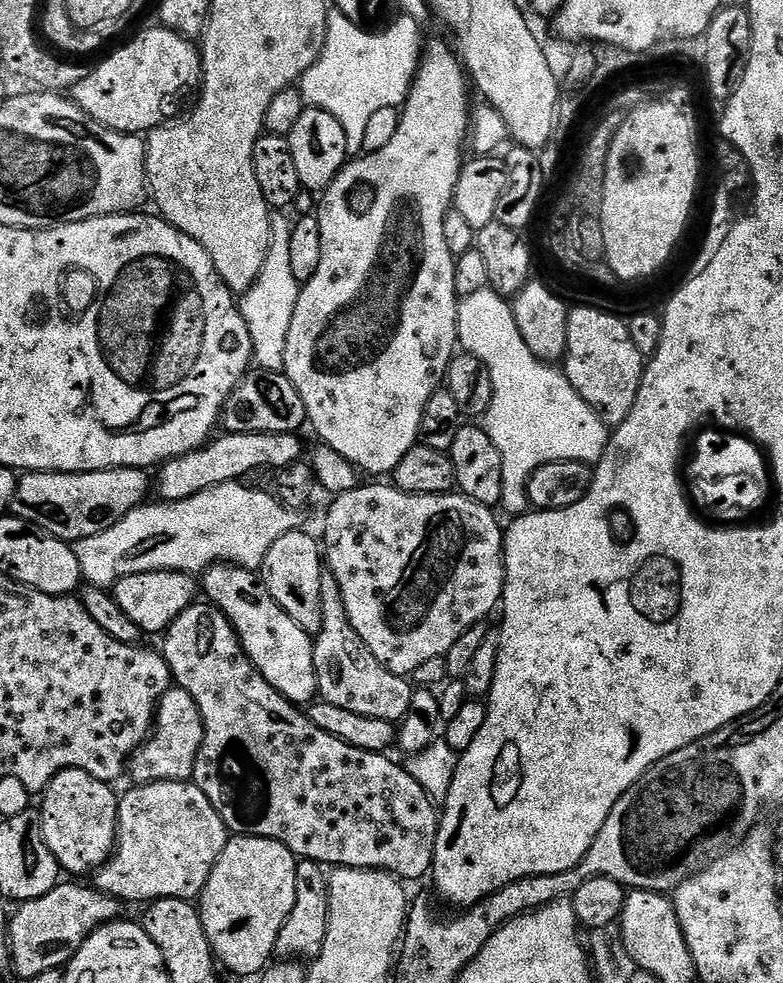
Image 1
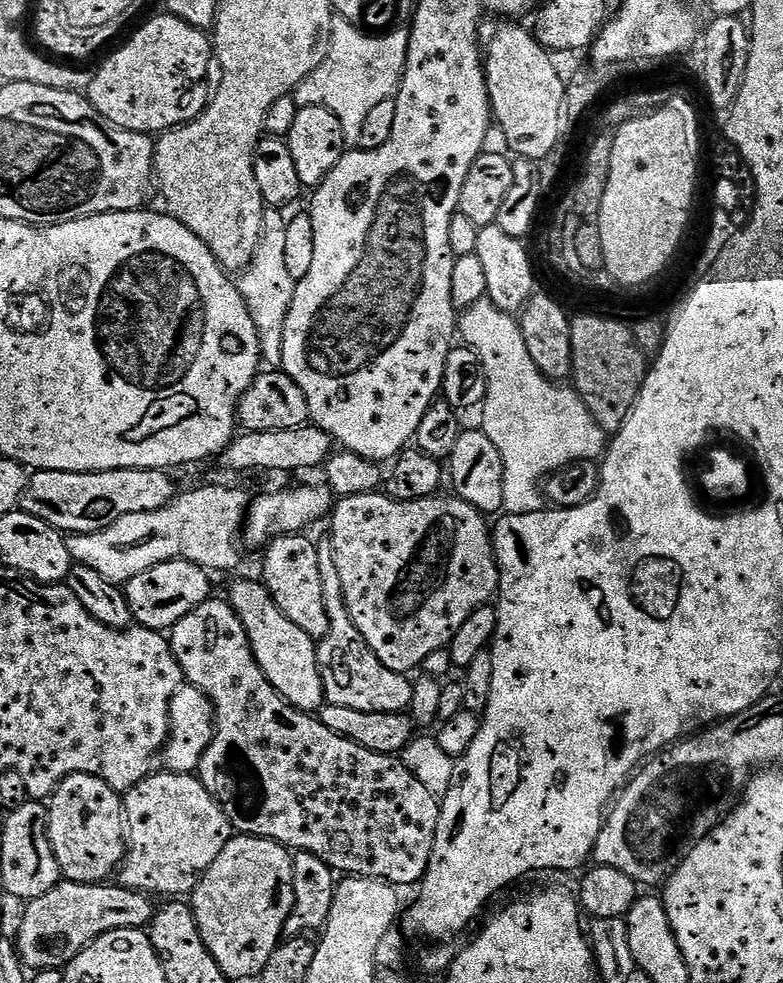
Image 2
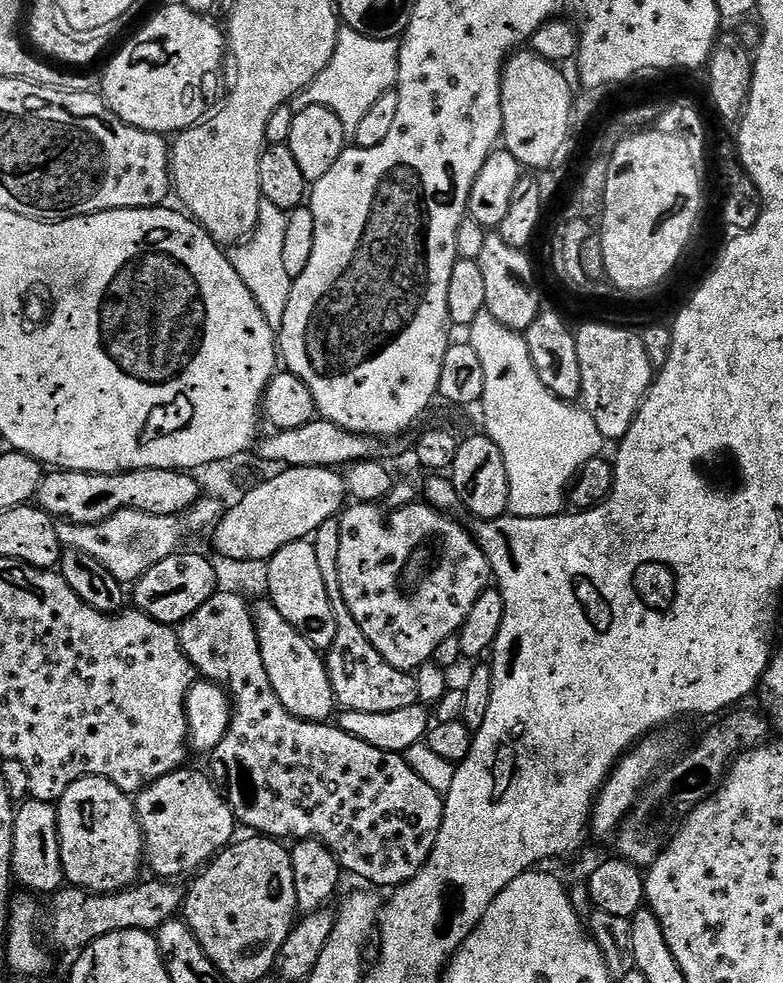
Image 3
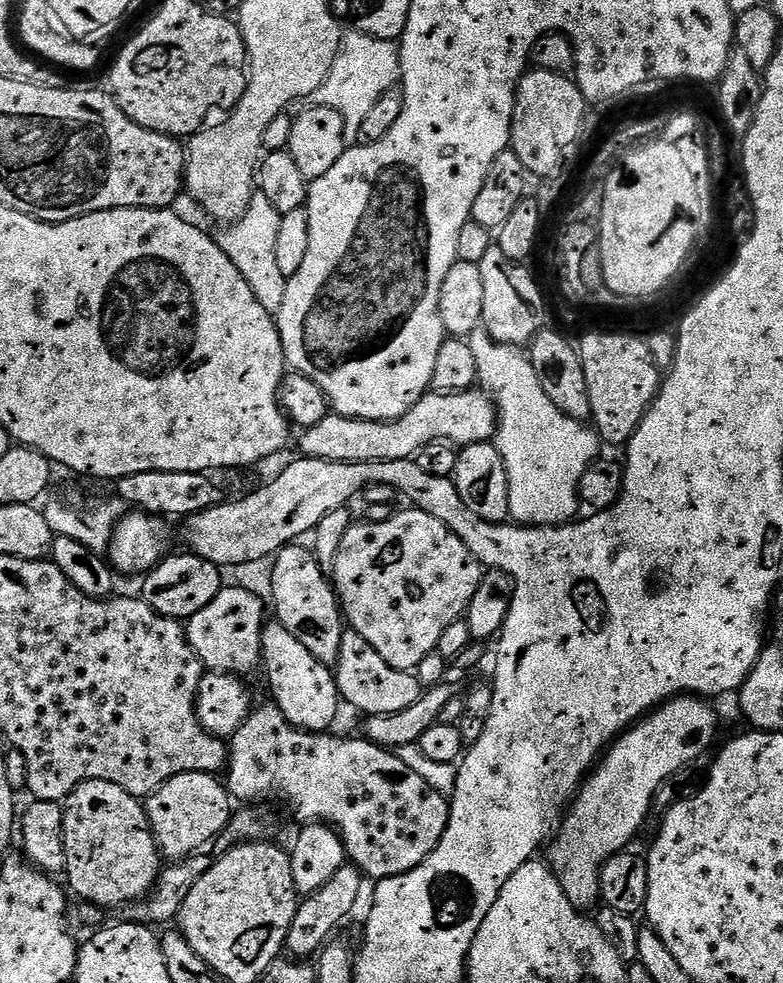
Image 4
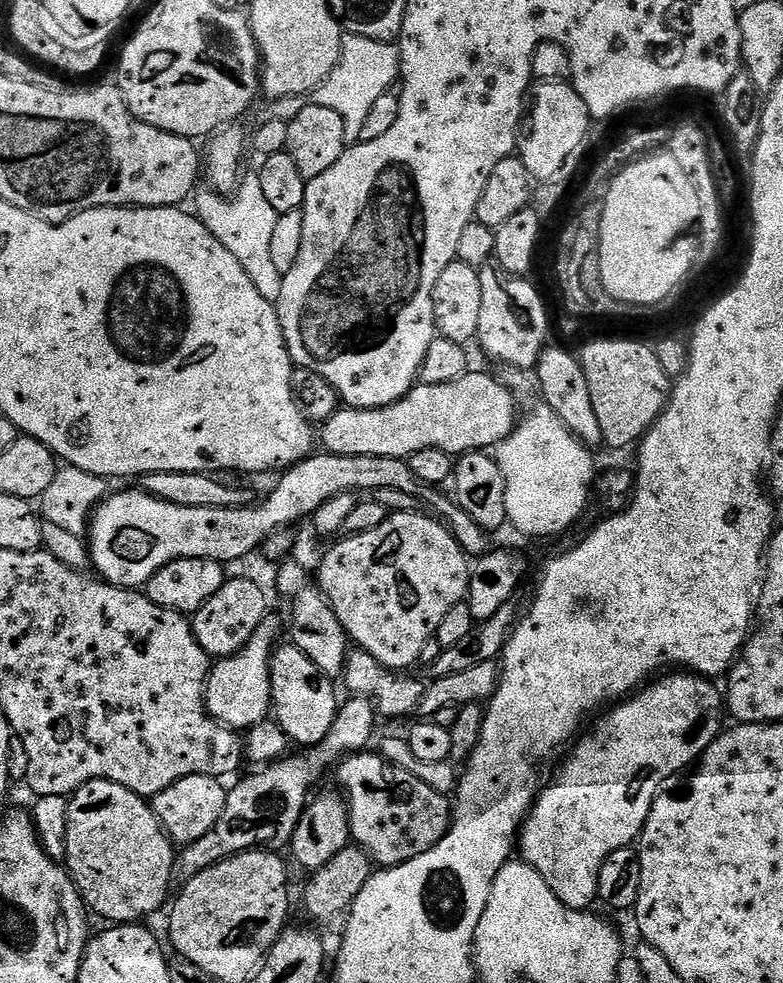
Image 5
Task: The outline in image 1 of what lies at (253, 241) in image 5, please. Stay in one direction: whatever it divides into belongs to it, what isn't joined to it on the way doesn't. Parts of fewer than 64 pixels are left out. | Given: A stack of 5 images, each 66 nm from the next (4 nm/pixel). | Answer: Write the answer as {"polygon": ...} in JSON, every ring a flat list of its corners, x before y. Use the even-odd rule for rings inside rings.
{"polygon":[[276,214,272,217,272,241,270,250,266,254,266,262,258,274,256,284,248,293,239,301,240,313,244,315,246,330,250,330,252,339,252,358,257,368,283,372,284,363,286,362,286,337,290,335,290,320,294,318,294,308,298,306,300,289,302,281,294,278,294,269,290,267,290,238,292,237,293,221,287,220,287,215]]}

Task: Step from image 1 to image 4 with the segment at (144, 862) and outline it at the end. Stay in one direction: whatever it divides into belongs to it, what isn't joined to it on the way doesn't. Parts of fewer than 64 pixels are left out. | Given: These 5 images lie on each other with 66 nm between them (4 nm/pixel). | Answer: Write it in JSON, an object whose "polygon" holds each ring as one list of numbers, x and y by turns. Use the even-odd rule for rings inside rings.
{"polygon":[[191,772,190,774,178,774,174,778,170,778,170,782,166,782,153,792,146,800,146,811,148,821,152,827,152,833,156,836,156,844,160,848,161,853,169,861,175,862,184,860,187,856,195,856,201,850,213,843,216,837,223,832,229,820,232,818,234,811,234,800,230,795,227,787,223,783,220,784,215,775,211,772]]}

